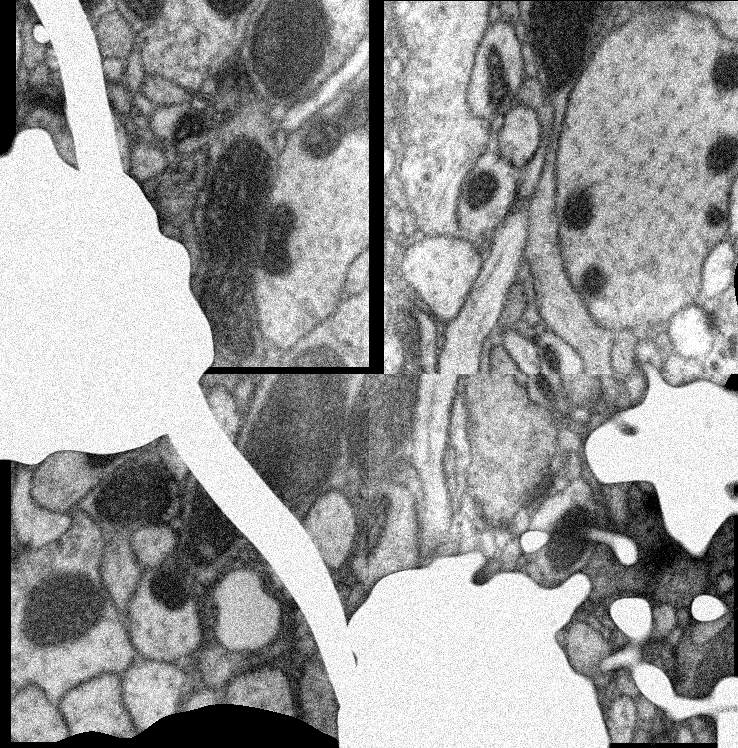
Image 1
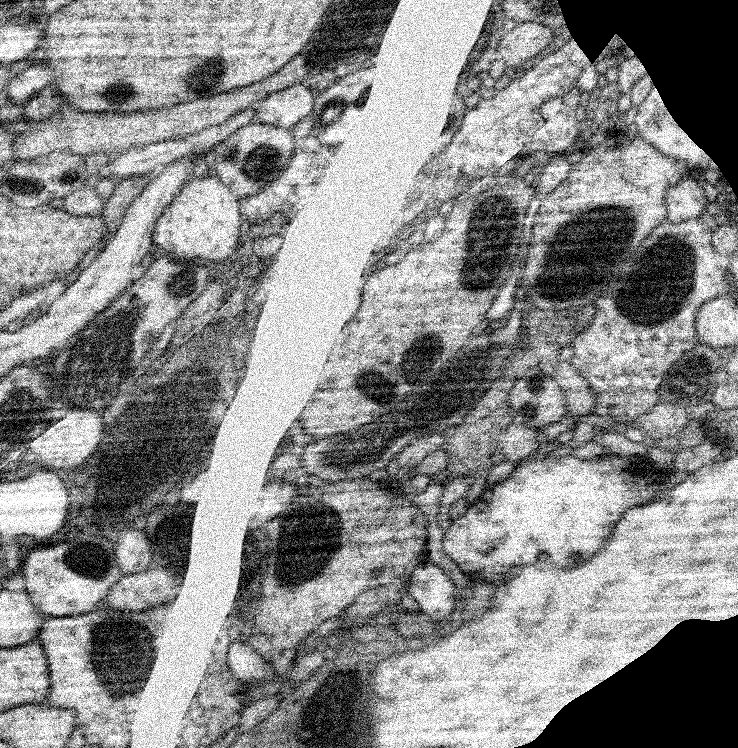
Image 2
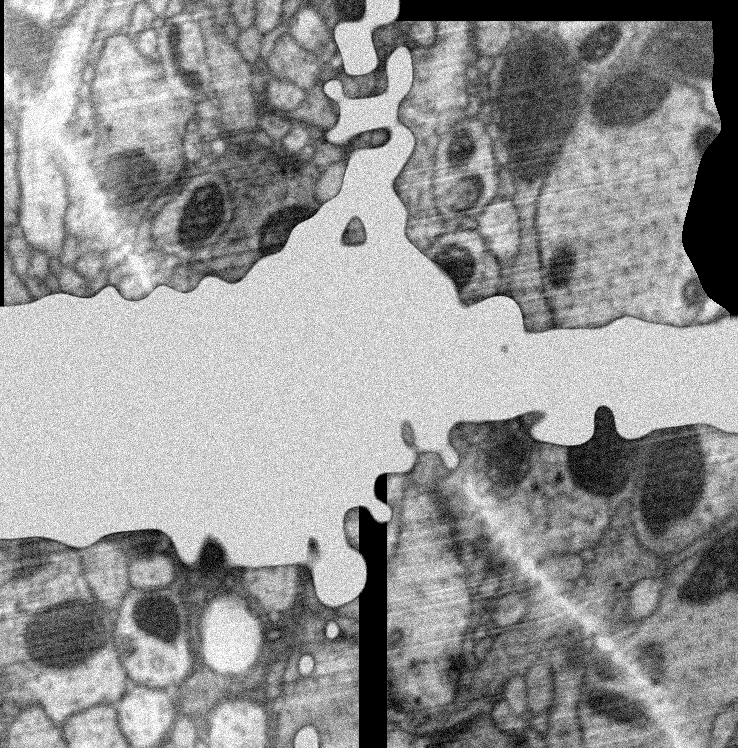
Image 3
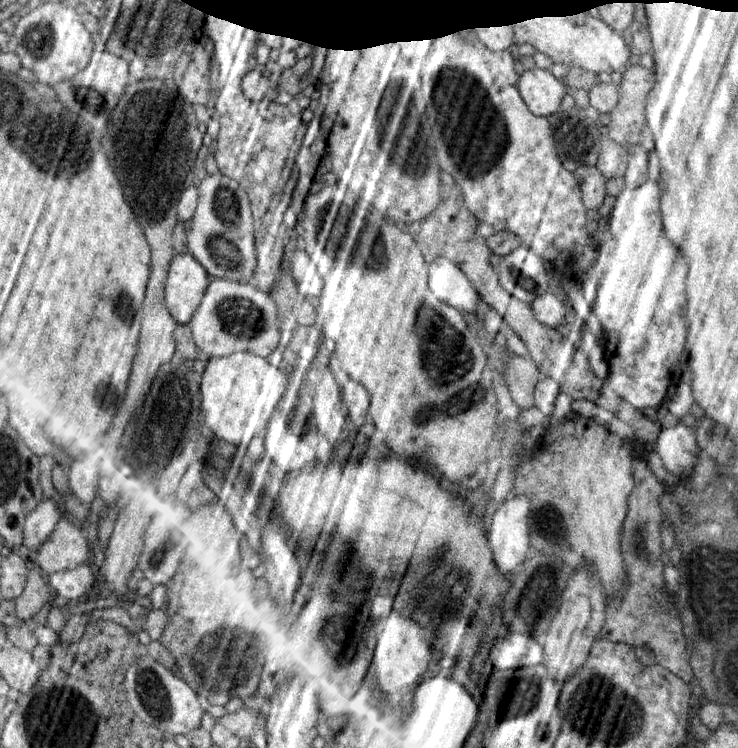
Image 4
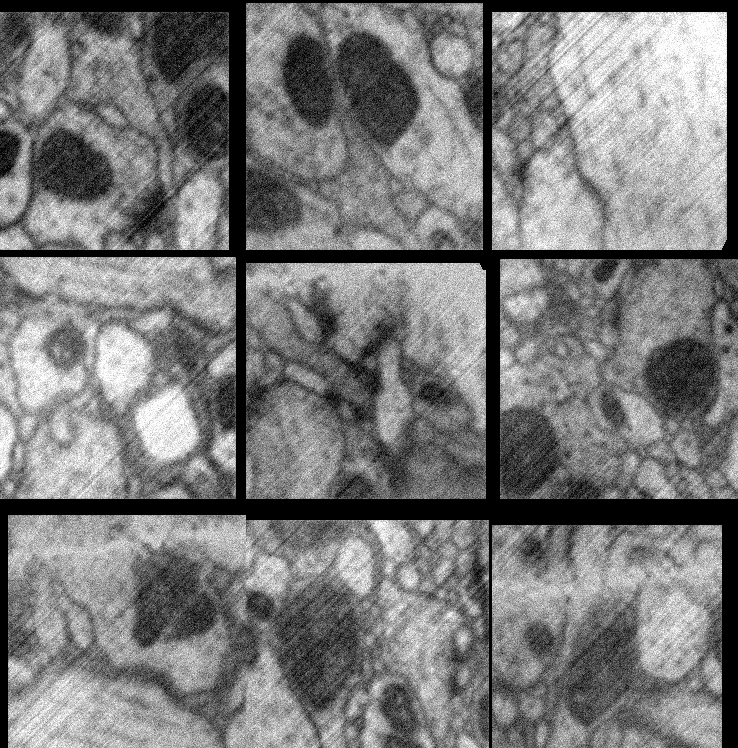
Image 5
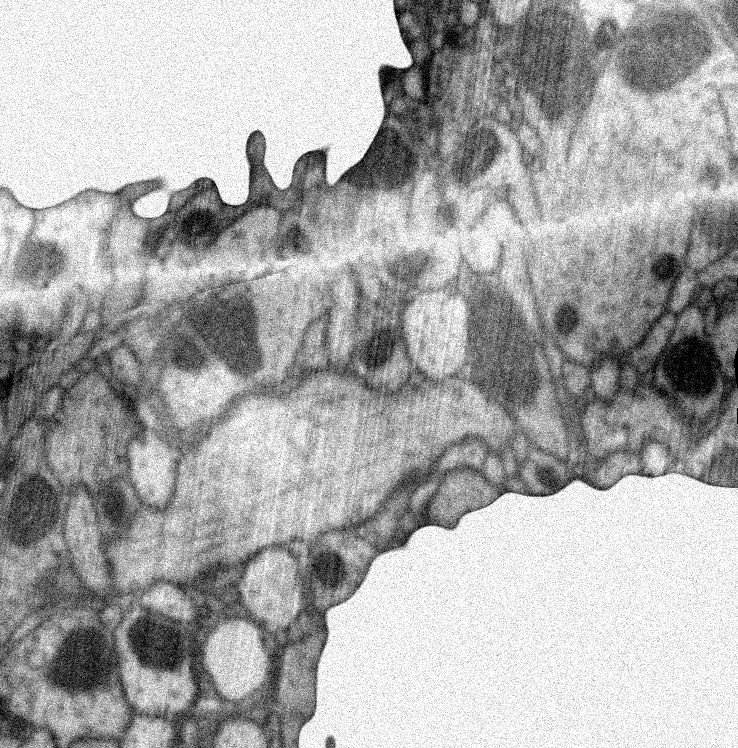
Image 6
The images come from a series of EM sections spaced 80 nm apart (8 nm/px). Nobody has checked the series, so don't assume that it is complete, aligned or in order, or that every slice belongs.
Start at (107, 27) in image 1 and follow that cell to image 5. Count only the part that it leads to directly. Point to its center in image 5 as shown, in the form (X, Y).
(503, 147)

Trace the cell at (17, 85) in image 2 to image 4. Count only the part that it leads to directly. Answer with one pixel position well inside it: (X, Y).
(82, 475)

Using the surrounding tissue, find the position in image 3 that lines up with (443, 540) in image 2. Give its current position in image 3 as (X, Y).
(442, 712)

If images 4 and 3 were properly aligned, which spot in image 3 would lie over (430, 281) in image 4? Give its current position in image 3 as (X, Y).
(649, 605)

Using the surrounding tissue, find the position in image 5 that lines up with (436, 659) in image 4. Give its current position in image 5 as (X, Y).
(155, 374)

